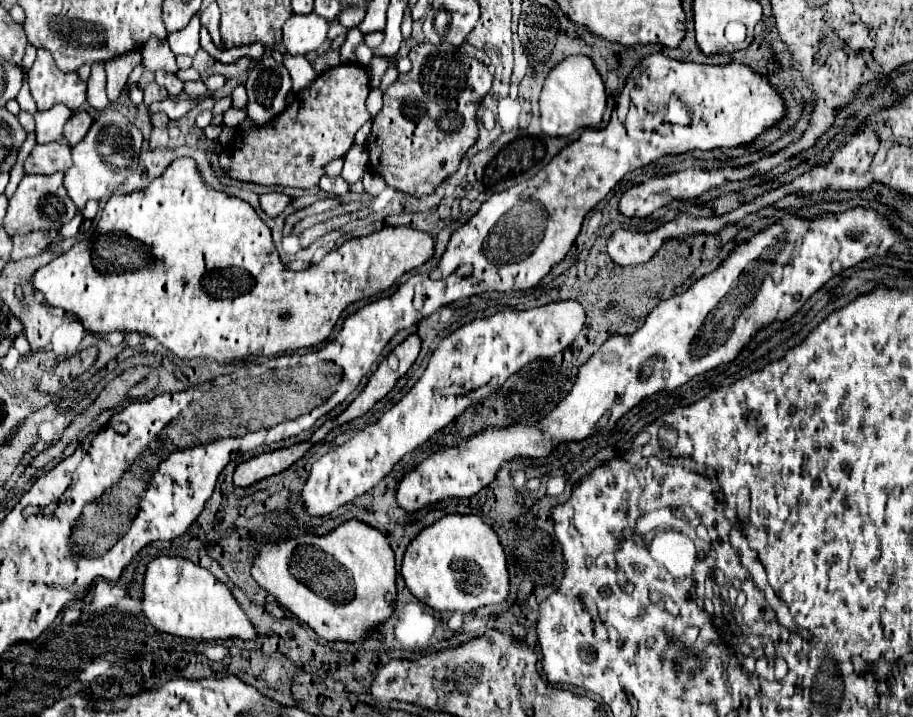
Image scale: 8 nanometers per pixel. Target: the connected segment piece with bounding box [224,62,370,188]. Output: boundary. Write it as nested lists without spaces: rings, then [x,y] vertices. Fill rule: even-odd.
[[[350,62],[324,70],[310,86],[300,90],[298,98],[270,124],[234,128],[230,166],[224,168],[228,178],[258,186],[316,186],[324,174],[324,166],[336,158],[344,158],[354,144],[356,130],[370,120],[366,110],[368,92],[370,76],[366,66]]]

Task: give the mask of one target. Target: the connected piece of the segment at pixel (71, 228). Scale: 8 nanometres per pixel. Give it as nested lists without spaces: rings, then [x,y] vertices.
[[[77,210],[76,216],[62,228],[62,234],[64,234],[64,238],[70,238],[70,236],[76,236],[76,232],[78,232],[78,228],[80,228],[83,222],[81,210]]]

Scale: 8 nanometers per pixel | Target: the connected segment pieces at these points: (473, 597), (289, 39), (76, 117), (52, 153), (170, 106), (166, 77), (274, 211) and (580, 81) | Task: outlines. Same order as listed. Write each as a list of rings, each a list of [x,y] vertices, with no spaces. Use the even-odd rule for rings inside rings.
[[[450,514],[424,528],[408,546],[402,562],[402,576],[408,590],[434,610],[450,612],[476,612],[488,604],[500,604],[510,594],[510,578],[506,568],[506,554],[498,534],[474,514]]]
[[[316,12],[310,14],[292,14],[284,22],[284,44],[290,54],[314,52],[326,40],[328,22]]]
[[[72,112],[72,118],[64,126],[64,138],[68,144],[80,142],[84,138],[84,132],[88,132],[88,126],[92,124],[92,116],[86,112]]]
[[[48,142],[48,144],[36,144],[30,152],[30,156],[24,162],[26,174],[54,174],[56,170],[66,172],[68,164],[72,164],[70,158],[70,146],[60,142]]]
[[[207,91],[202,98],[186,98],[179,101],[172,99],[162,99],[158,102],[154,102],[148,107],[149,115],[158,111],[165,112],[170,120],[176,120],[185,115],[189,110],[195,107],[203,98],[209,98],[213,95],[210,91]]]
[[[160,70],[160,72],[156,72],[156,82],[158,82],[162,88],[168,90],[168,96],[170,96],[170,98],[176,98],[176,96],[182,94],[184,82],[178,80],[176,74],[168,74],[168,72]]]
[[[280,192],[260,194],[260,208],[262,208],[268,216],[278,216],[288,204],[290,204],[290,198],[288,198],[286,194],[280,194]]]
[[[566,58],[556,68],[550,70],[542,96],[540,96],[540,112],[542,112],[542,130],[548,136],[568,136],[582,126],[592,126],[602,122],[602,114],[606,110],[606,90],[604,82],[590,62],[590,58]]]

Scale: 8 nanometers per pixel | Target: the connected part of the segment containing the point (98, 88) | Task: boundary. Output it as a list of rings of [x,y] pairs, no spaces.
[[[94,62],[94,66],[92,66],[92,74],[88,78],[88,104],[96,110],[102,110],[110,104],[106,98],[104,62]]]

